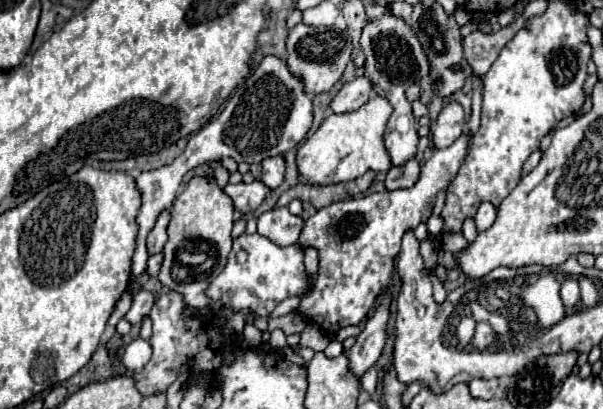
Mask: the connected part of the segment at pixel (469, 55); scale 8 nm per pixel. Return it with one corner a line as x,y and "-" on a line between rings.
518,18
514,24
500,28
498,32
472,32
464,38
462,46
464,46
464,56
466,62
472,66
476,76
484,76
488,72
488,68
492,66
492,62
498,58
500,50
506,46
508,40
514,38
514,34
526,26
524,18

